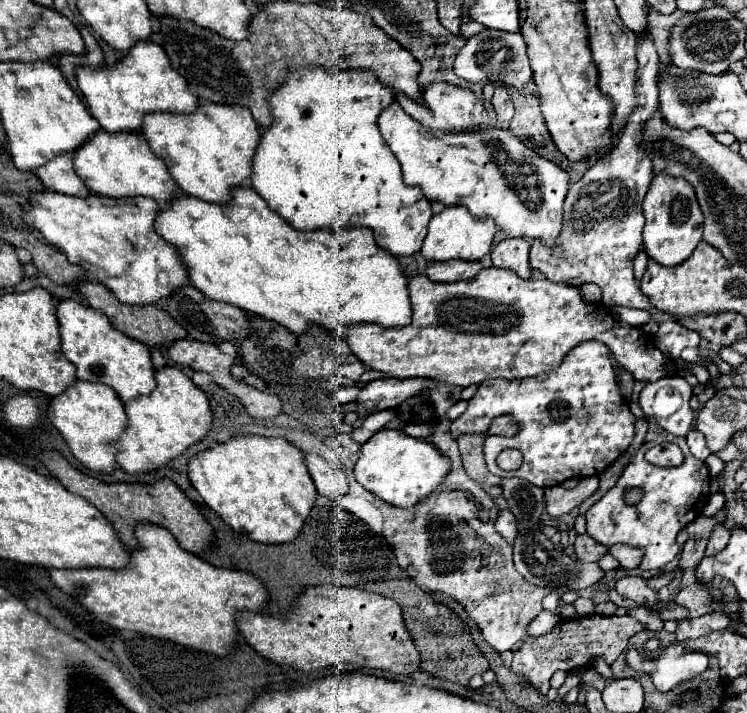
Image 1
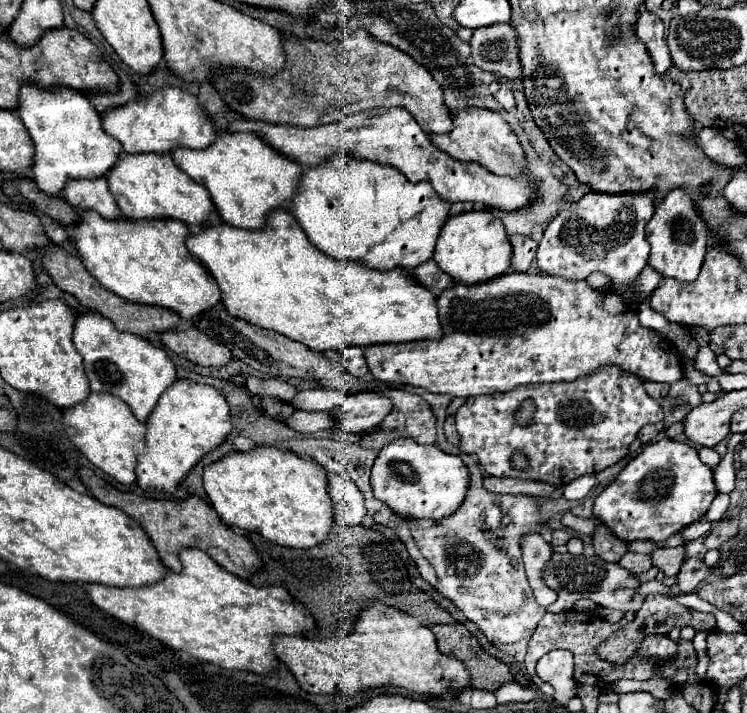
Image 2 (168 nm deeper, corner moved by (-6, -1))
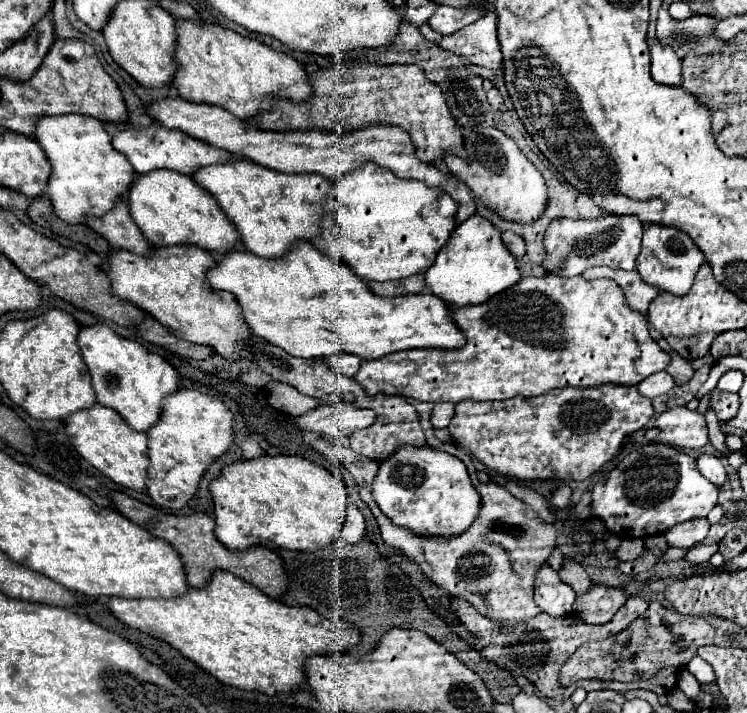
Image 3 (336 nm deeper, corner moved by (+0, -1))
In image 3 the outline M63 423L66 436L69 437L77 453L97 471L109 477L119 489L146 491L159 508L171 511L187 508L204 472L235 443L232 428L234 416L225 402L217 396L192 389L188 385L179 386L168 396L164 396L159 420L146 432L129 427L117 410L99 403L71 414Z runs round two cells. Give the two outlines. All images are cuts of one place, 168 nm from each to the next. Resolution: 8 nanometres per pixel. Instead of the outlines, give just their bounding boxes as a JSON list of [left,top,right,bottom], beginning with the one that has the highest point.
[[146,385,235,511],[64,403,149,491]]

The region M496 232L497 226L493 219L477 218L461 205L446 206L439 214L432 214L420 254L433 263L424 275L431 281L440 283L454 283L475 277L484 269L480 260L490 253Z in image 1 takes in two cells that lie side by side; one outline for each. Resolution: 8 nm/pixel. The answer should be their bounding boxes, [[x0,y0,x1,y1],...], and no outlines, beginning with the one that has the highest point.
[[420,205,497,262],[424,260,483,283]]

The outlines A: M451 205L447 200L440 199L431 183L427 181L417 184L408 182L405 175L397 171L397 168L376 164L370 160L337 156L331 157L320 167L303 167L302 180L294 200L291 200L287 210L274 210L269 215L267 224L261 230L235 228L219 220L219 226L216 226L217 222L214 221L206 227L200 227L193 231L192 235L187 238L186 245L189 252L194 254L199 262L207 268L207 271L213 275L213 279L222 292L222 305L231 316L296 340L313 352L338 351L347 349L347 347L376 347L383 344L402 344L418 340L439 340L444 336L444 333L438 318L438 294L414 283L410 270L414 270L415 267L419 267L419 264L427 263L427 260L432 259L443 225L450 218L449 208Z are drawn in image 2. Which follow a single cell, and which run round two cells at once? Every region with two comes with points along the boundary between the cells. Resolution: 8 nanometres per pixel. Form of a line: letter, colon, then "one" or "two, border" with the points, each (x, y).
A: two, border (287, 209), (308, 239), (333, 258), (358, 262), (372, 270), (399, 269), (409, 273)

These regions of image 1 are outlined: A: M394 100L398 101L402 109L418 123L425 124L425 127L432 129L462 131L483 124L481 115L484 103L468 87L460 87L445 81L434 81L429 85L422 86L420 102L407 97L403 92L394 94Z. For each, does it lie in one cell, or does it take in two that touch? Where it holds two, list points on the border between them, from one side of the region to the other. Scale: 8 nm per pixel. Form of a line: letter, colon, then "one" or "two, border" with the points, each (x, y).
A: one

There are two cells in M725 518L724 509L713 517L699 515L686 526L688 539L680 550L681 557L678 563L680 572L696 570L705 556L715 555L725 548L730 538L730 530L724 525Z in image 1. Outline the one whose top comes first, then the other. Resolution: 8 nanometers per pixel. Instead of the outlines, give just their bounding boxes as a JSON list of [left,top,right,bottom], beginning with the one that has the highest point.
[[678,509,726,572],[705,522,730,556]]

